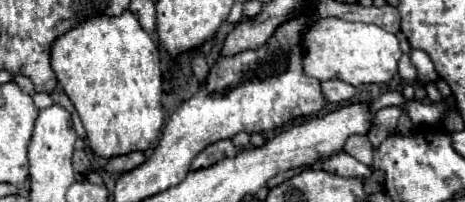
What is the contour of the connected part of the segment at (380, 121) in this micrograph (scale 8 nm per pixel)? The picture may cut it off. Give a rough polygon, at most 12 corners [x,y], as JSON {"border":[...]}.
{"border":[[388,106],[376,114],[368,132],[372,146],[378,146],[396,130],[404,108]]}

